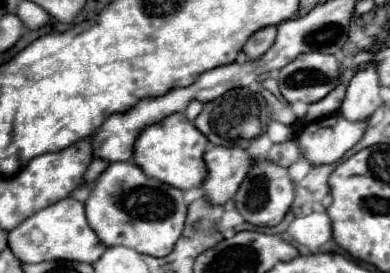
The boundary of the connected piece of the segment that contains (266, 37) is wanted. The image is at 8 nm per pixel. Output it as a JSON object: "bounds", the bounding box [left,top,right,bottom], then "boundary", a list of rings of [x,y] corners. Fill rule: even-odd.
{"bounds":[243,26,277,60],"boundary":[[[275,26],[263,28],[263,30],[255,32],[255,34],[247,40],[243,52],[247,54],[249,60],[259,60],[259,58],[275,44],[275,36],[277,36],[277,28],[275,28]]]}

